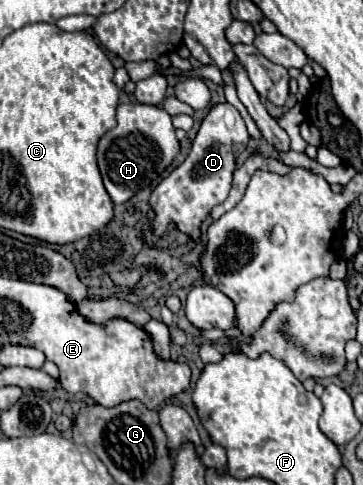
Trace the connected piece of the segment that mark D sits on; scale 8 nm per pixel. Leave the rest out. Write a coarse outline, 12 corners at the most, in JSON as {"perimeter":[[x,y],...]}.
{"perimeter":[[226,103],[152,191],[150,231],[168,223],[200,241],[232,189],[250,135]]}

